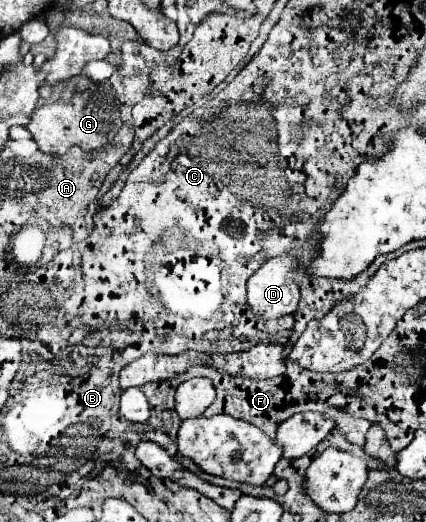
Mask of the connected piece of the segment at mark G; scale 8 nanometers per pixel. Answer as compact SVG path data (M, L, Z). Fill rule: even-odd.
M97 85L93 91L87 89L83 93L75 93L73 101L67 105L63 101L55 101L35 109L27 129L43 153L63 155L73 145L81 147L83 151L95 151L105 147L121 129L119 101L109 85Z

